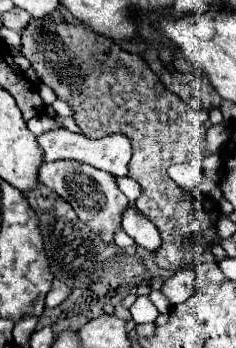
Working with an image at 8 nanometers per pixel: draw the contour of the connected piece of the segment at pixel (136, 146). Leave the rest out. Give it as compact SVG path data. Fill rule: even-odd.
M32 18L22 30L22 54L30 60L38 78L74 110L74 122L84 136L98 140L110 134L124 134L130 140L132 158L128 162L128 176L142 188L136 206L158 226L162 236L154 262L172 272L186 268L198 250L216 240L214 232L220 218L220 208L212 198L184 192L174 182L182 180L186 182L186 190L192 191L206 178L202 159L211 152L206 146L207 128L200 112L166 90L140 56L124 52L114 42L110 46L110 40L96 36L84 26ZM162 168L167 168L173 180L162 178Z

